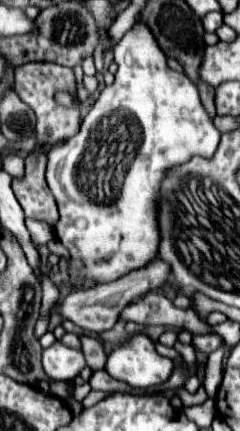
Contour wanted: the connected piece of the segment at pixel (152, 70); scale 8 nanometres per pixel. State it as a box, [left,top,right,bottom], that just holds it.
[47,20,221,288]

